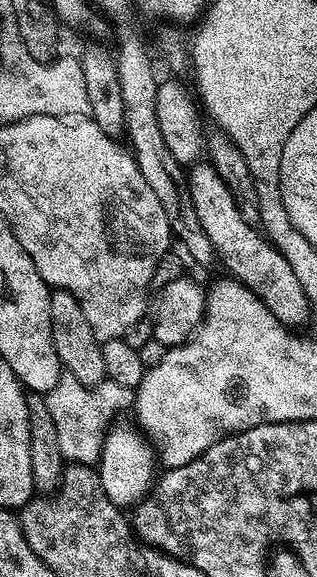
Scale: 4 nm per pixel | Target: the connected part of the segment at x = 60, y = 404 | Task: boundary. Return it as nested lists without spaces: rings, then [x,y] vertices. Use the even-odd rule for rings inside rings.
[[[64,371],[47,393],[44,400],[52,421],[56,425],[57,443],[66,461],[77,464],[96,465],[103,451],[104,438],[117,415],[134,407],[135,391],[120,386],[117,382],[104,379],[95,385],[88,385],[78,379],[72,372]]]

